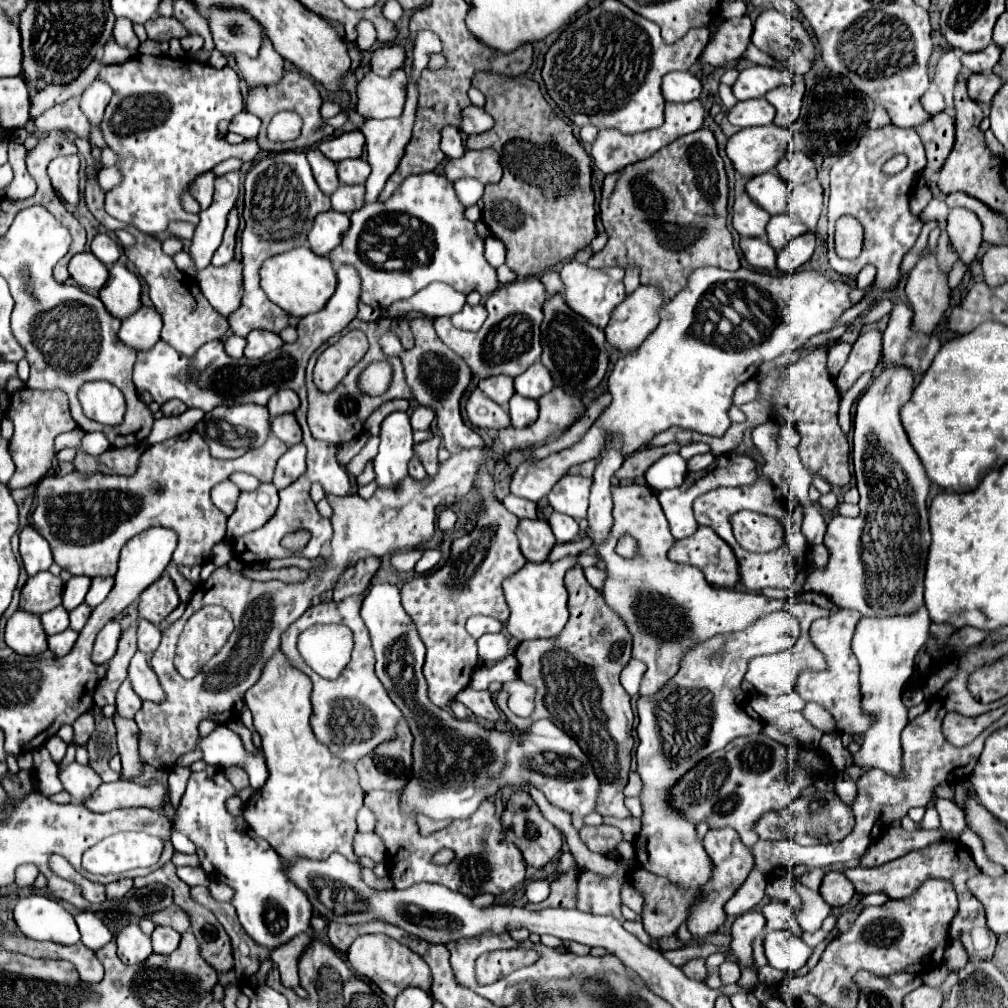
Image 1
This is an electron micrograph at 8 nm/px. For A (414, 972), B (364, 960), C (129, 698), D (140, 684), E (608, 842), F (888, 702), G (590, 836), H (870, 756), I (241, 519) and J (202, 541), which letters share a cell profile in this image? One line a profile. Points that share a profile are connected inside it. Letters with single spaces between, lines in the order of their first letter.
A B
C
D
E G
F H
I
J

